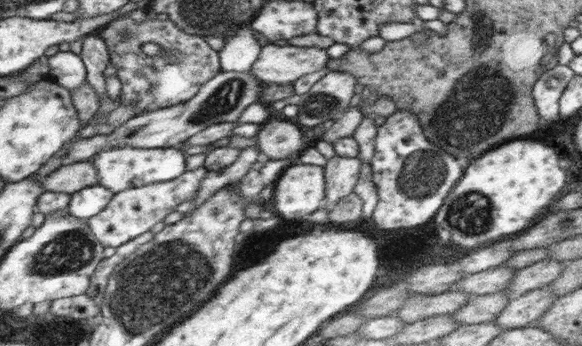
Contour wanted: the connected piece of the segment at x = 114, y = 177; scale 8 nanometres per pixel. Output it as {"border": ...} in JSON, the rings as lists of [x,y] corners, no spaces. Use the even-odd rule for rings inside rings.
{"border":[[[115,147],[103,151],[90,161],[97,166],[100,172],[99,185],[113,190],[115,194],[131,190],[131,188],[141,188],[155,184],[154,182],[167,182],[175,180],[182,174],[185,174],[187,162],[186,155],[178,147],[170,148],[133,148],[133,147]]]}

